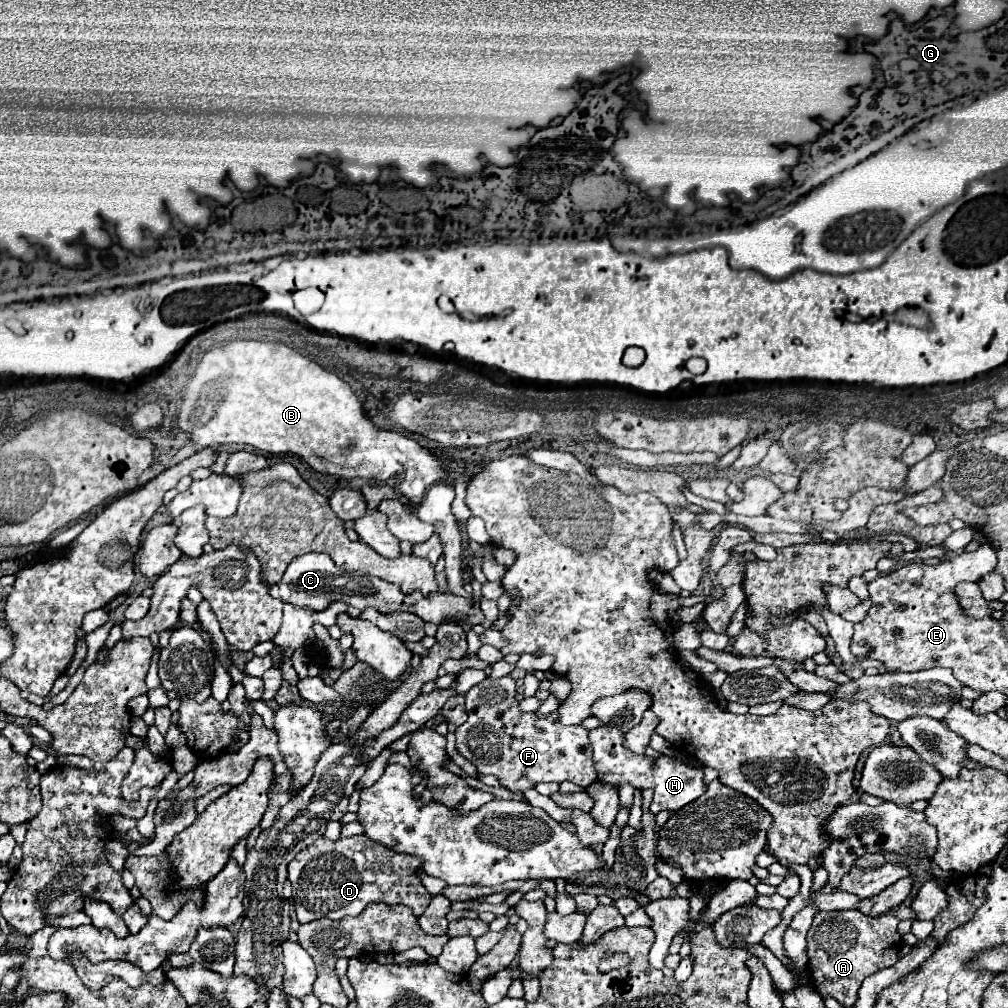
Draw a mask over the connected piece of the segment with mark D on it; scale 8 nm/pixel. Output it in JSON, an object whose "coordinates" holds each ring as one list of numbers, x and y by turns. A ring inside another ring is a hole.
{"coordinates":[[366,834,352,838,342,836,338,842,330,842,320,836,288,864,296,918,300,924,306,924,318,918,358,916,370,902,382,902,388,906,404,904,410,906,418,918,428,908,432,898,418,880,420,866,422,858,398,854,384,844,370,840]]}

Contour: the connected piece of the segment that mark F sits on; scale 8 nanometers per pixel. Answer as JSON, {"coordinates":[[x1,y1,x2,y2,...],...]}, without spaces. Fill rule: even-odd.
{"coordinates":[[512,676,502,678,486,678,484,682,476,684,466,692,466,714,468,720,456,728,456,750,470,760,480,774,492,774,498,782,508,788,510,792,524,792,534,788,538,782,576,782,578,786,586,788,596,780,594,760,592,760,592,746,588,738,588,730,584,726,568,728,558,722,558,712,548,716,538,716,536,712,522,712,516,700,516,680]]}

